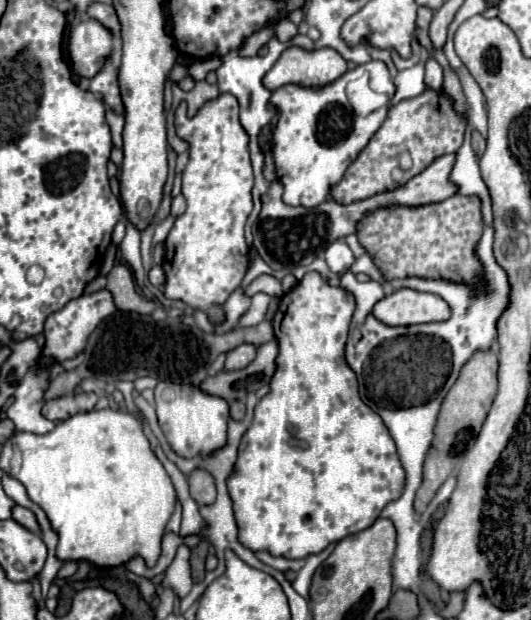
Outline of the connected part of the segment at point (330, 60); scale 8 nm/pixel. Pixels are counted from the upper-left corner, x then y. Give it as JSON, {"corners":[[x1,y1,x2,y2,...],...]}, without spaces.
{"corners":[[289,46,273,68,265,74,263,86,277,90,285,84,323,86,337,80,347,70,347,62,331,48,305,50,301,46]]}

